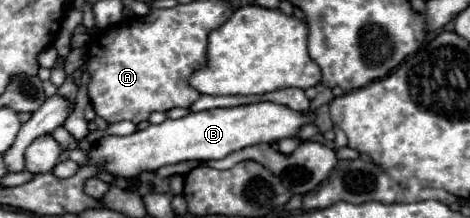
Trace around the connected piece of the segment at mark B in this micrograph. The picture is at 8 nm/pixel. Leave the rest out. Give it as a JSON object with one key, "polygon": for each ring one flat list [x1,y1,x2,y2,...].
{"polygon":[[255,103,233,109,209,109,189,113,183,119,167,119,161,125,149,125,143,131,135,131,125,137,101,137,91,149,93,163,107,163,107,171,113,177,137,177,141,171,155,171,163,165,181,161,209,161,223,159,233,151,241,151,251,145,277,143,299,133,307,123,315,121,315,113,299,113,279,103]]}

